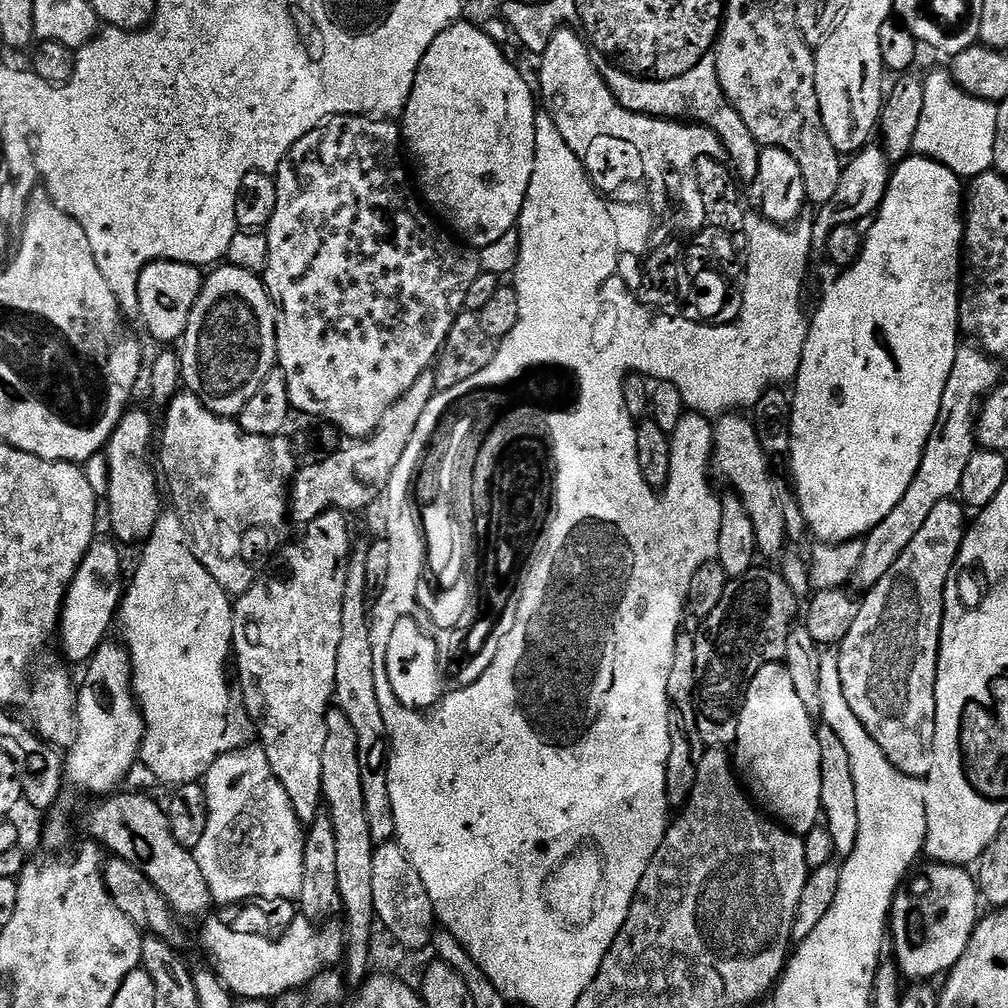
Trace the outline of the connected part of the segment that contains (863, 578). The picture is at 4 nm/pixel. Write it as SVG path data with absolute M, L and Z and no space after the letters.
M979 347L957 348L954 366L950 370L946 390L942 394L938 431L924 448L918 474L914 482L910 482L910 490L906 490L902 502L898 502L898 506L894 506L894 510L890 510L890 514L886 514L886 518L863 537L862 562L858 562L854 577L854 584L857 584L860 590L870 589L882 582L890 566L898 562L902 550L906 550L914 534L921 529L922 522L926 522L930 510L934 510L938 502L951 501L959 493L966 462L970 462L973 452L978 448L975 434L978 409L988 393L1001 383L1000 368L1001 365L985 355Z

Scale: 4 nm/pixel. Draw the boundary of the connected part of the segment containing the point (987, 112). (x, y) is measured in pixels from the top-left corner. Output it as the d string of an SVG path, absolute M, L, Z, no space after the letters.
M945 69L934 71L923 81L922 116L912 139L913 151L946 165L964 180L975 179L989 171L994 166L998 106L965 93Z

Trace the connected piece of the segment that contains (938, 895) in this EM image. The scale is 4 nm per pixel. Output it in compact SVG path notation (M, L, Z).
M935 862L925 863L924 872L913 871L904 880L896 891L893 898L892 911L890 913L890 935L896 943L895 963L899 971L905 977L918 976L914 978L932 978L928 976L940 976L951 972L956 965L956 959L960 957L961 945L970 942L972 932L978 923L976 907L981 907L982 897L978 891L975 879L967 876L965 869L960 866L948 866Z

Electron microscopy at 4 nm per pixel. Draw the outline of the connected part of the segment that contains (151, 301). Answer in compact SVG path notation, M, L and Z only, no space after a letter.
M155 260L154 263L148 264L142 270L138 282L134 285L136 292L136 304L140 307L140 316L144 319L144 324L148 327L148 332L156 340L161 340L161 345L168 346L171 340L179 338L183 332L189 331L188 323L190 314L196 311L196 299L200 296L200 291L205 282L205 277L200 276L201 269L194 264L183 264L173 260Z

